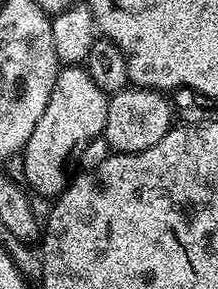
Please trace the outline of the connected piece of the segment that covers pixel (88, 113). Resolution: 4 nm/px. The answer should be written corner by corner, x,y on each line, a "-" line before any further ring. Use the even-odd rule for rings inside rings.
65,66
58,71
51,98
47,98
47,110
43,110
43,118
31,130
31,138
27,138
19,156
25,171
24,183
33,187
38,197
56,198
64,192
71,179
69,167
78,163
83,146
104,133
108,105
109,96
95,86
84,67

